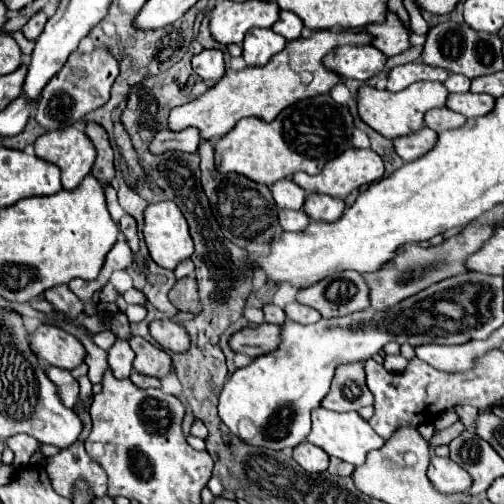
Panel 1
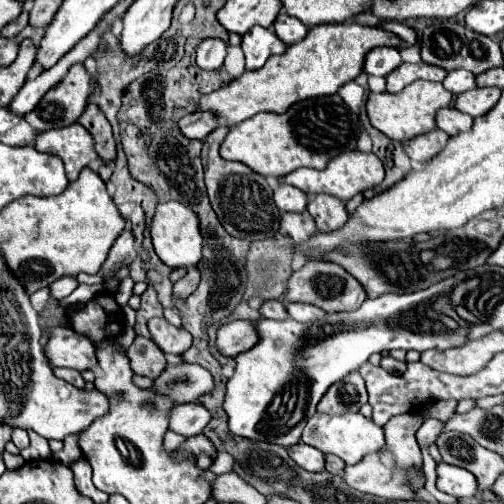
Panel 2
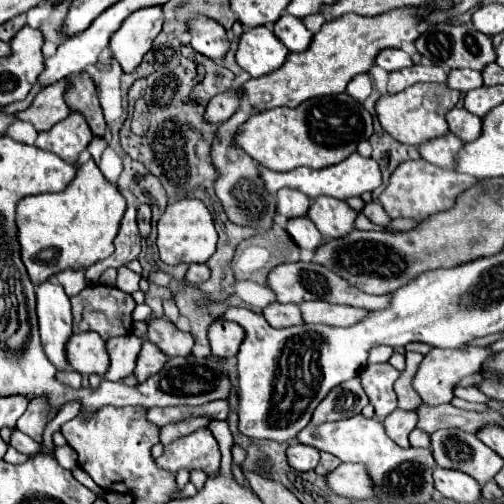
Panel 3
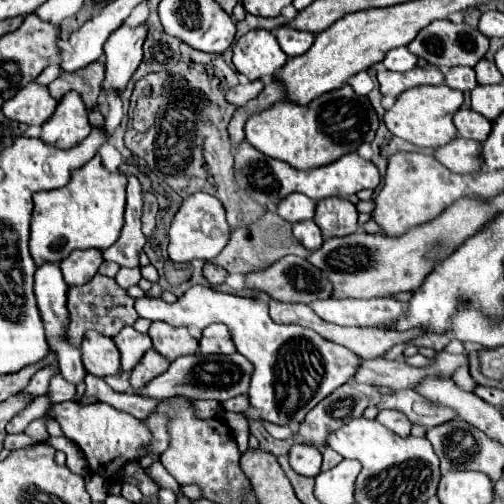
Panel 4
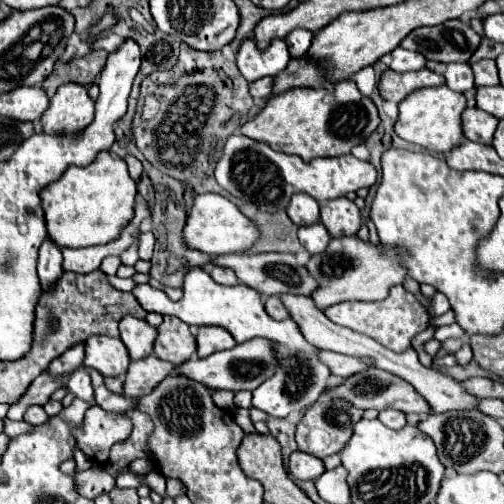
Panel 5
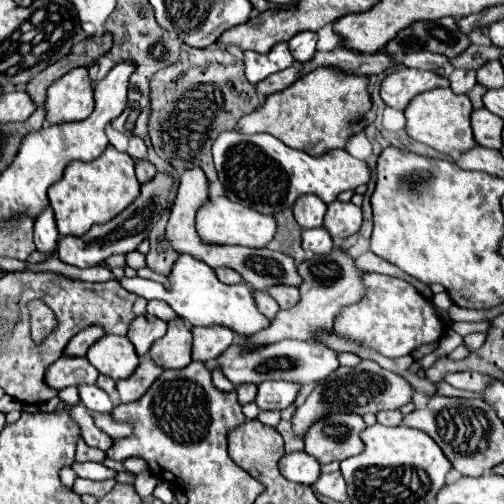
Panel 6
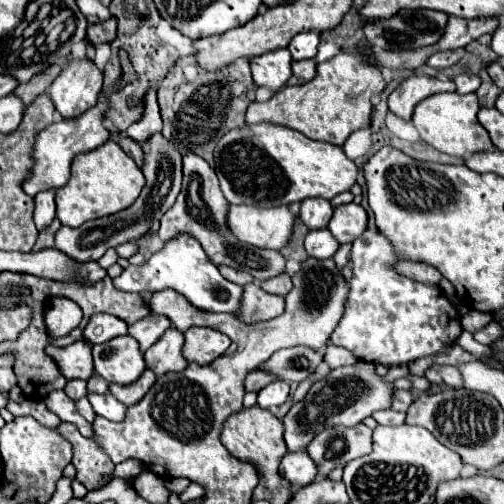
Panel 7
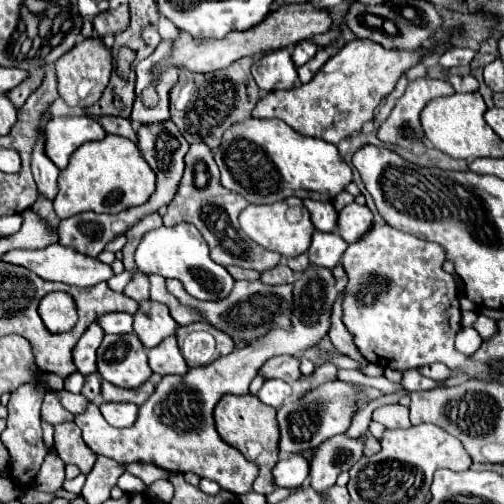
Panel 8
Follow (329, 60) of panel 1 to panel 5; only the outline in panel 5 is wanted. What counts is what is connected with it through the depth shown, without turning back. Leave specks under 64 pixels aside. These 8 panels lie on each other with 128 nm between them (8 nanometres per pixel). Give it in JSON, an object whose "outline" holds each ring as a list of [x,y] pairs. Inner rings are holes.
{"outline":[[[396,48],[396,50],[392,50],[392,64],[390,64],[390,68],[396,70],[396,72],[422,70],[422,68],[426,68],[426,62],[428,62],[428,60],[426,60],[420,52]]]}

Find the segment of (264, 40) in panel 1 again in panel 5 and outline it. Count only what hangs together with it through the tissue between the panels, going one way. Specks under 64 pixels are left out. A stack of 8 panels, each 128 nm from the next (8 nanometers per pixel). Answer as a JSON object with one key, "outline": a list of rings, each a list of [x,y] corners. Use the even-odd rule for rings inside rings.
{"outline":[[[246,38],[244,44],[240,46],[236,60],[238,60],[240,74],[248,82],[254,82],[254,80],[264,78],[264,76],[280,74],[290,62],[290,52],[286,48],[286,42],[278,40],[278,38],[272,40],[268,50],[264,50],[264,52],[254,48],[254,42]]]}

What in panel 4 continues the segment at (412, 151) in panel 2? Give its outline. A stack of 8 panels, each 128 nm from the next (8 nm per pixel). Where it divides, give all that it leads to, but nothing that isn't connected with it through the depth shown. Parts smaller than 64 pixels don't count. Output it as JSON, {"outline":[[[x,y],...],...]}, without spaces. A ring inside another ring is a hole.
{"outline":[[[458,136],[452,142],[448,142],[446,146],[436,150],[436,160],[458,174],[482,170],[484,168],[482,144],[476,140],[466,140]]]}

